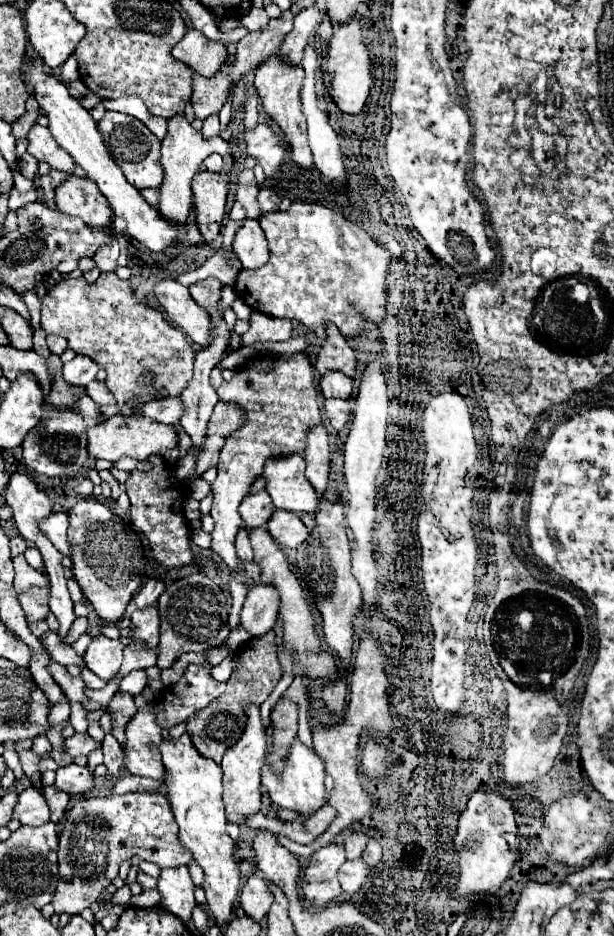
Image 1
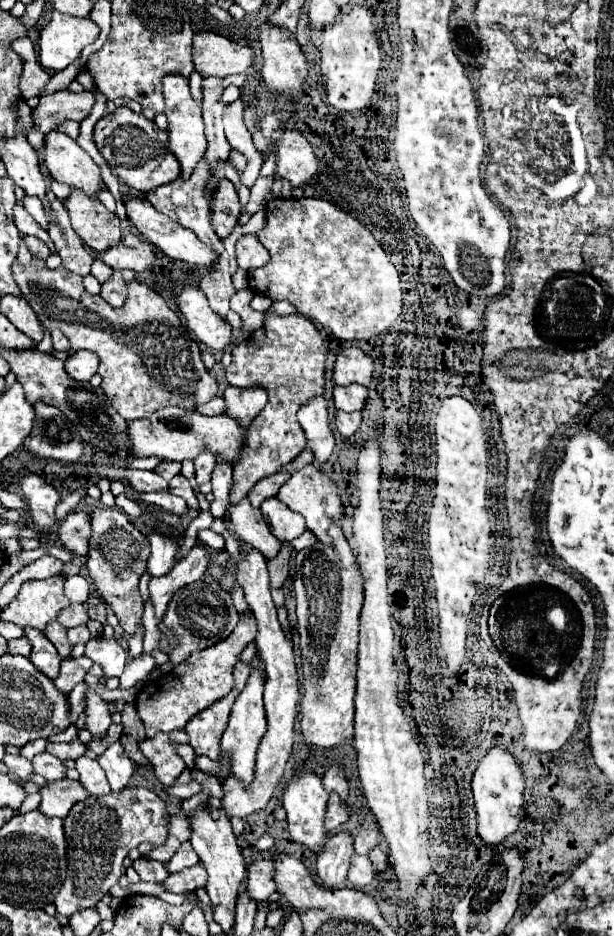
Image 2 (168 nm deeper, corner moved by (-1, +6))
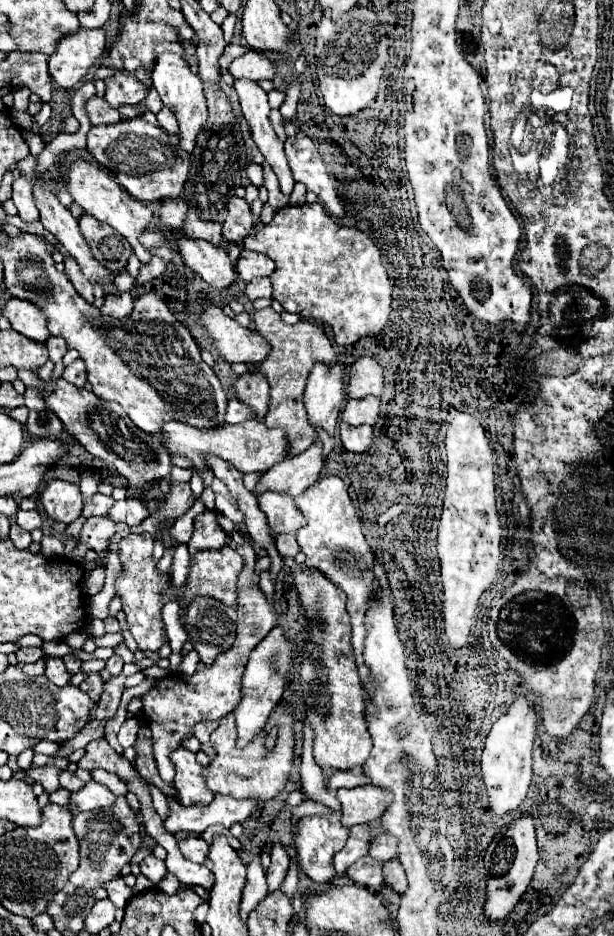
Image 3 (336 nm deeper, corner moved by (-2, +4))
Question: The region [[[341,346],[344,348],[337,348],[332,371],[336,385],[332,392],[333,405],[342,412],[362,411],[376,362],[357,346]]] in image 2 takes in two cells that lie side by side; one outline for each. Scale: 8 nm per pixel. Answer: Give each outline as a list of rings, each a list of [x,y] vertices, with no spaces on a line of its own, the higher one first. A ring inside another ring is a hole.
[[[341,345],[337,348],[337,358],[333,368],[333,382],[335,385],[346,386],[352,383],[369,387],[372,382],[372,374],[376,369],[374,359],[365,354],[357,346]]]
[[[357,383],[334,387],[332,401],[335,409],[342,410],[342,412],[362,411],[368,398],[368,387]]]

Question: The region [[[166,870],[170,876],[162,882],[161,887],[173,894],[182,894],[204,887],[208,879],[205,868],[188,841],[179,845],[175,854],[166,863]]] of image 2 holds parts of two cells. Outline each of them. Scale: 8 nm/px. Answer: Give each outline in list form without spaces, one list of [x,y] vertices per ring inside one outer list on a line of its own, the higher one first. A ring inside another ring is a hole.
[[[188,841],[182,842],[179,845],[175,854],[166,863],[166,870],[169,875],[173,875],[177,872],[182,872],[185,868],[190,868],[190,866],[195,866],[195,864],[200,863],[198,856],[193,851],[193,846]]]
[[[201,863],[185,868],[182,872],[177,872],[167,877],[162,882],[161,887],[164,891],[173,894],[182,894],[194,891],[196,888],[204,887],[208,879],[207,872]]]

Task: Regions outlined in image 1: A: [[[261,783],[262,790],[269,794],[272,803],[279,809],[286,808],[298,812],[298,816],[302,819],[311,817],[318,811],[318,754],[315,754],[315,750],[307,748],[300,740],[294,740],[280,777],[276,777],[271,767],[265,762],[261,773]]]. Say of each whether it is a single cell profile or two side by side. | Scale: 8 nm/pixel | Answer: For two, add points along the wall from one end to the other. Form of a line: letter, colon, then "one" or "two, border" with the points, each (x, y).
A: one

